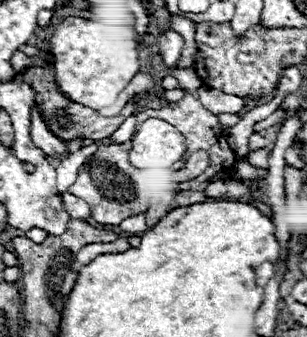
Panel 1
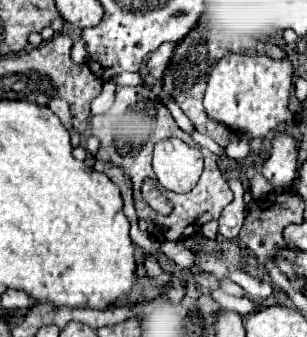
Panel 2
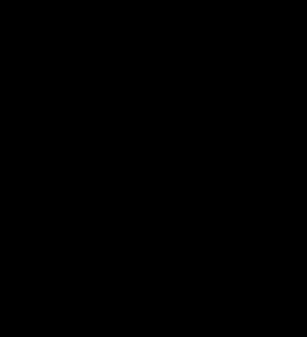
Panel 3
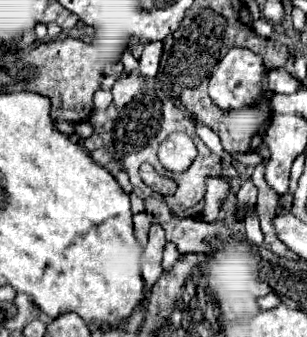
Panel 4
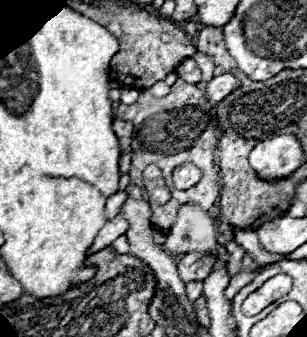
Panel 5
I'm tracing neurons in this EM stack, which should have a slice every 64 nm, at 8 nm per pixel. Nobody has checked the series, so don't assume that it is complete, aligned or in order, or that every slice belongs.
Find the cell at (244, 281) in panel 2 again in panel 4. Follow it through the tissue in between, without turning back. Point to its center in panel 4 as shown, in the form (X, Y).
(257, 289)

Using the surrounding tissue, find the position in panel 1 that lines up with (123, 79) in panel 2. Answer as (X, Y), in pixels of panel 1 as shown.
(63, 188)

